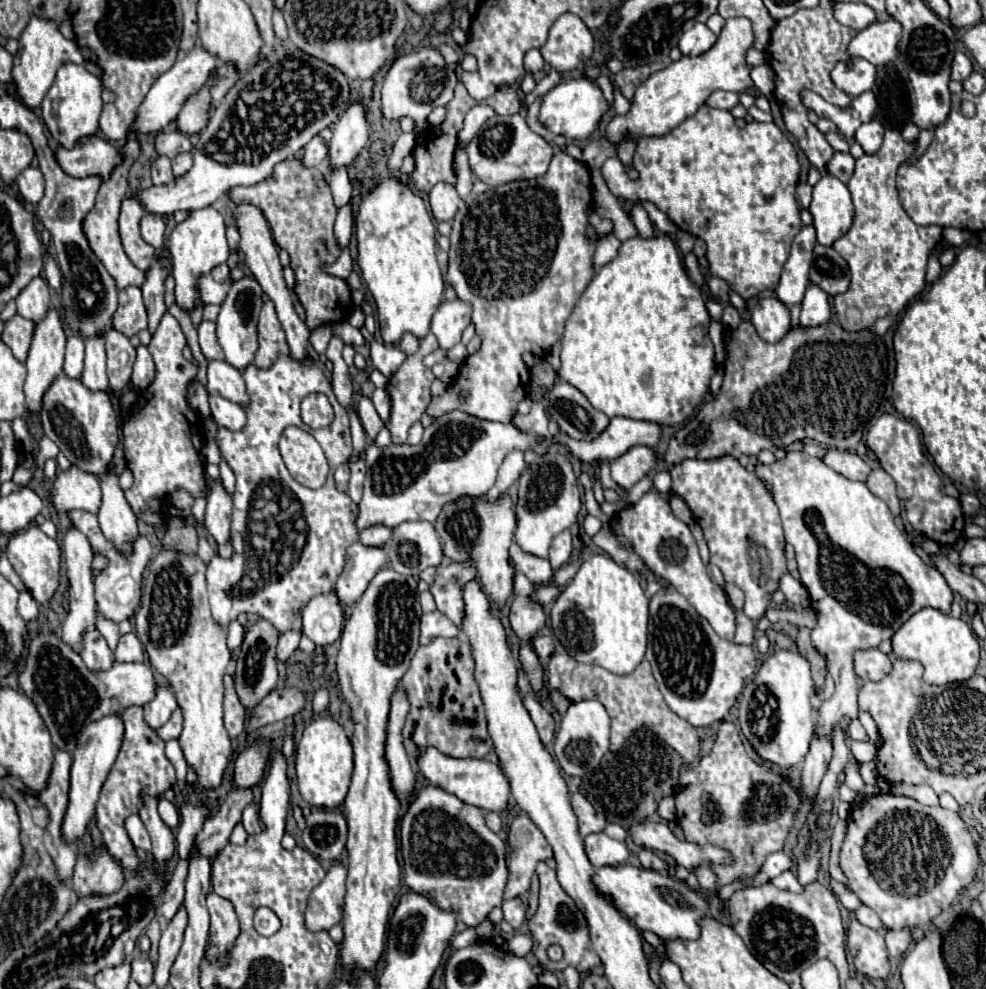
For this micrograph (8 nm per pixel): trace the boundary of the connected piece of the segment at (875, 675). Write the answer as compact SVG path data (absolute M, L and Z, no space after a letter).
M878 648L874 650L858 650L854 654L854 668L856 668L856 674L858 678L866 680L872 680L872 682L878 682L882 680L882 676L886 676L892 668L892 660L882 654Z

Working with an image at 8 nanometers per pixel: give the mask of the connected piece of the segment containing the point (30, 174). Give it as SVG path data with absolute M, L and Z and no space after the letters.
M26 168L18 178L16 184L20 188L20 194L24 196L26 202L38 204L40 198L44 196L44 176L38 168Z

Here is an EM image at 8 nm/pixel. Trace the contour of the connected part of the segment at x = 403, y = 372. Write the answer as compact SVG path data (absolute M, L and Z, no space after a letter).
M428 334L424 340L420 340L420 348L416 354L408 356L402 366L398 368L396 374L392 374L392 378L388 380L386 384L386 392L390 396L390 402L392 402L392 410L390 410L390 420L388 420L388 430L392 434L392 442L394 444L404 444L406 442L406 434L408 434L408 428L420 420L420 416L426 412L430 400L432 400L432 392L430 392L430 384L434 382L434 374L428 366L424 366L424 356L434 352L438 348L438 340L434 334Z

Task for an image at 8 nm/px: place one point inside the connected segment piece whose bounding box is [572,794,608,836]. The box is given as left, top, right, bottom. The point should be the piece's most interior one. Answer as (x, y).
(589, 820)

